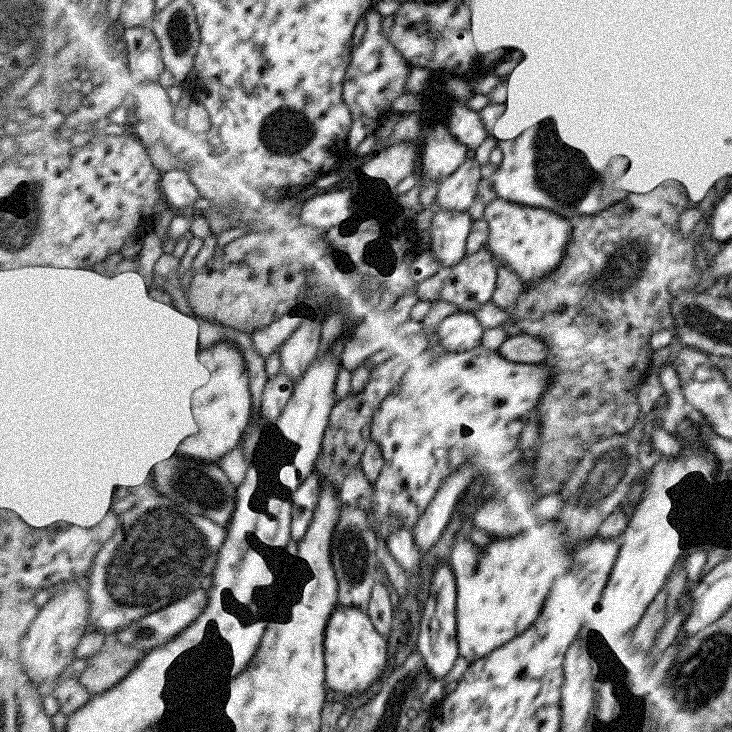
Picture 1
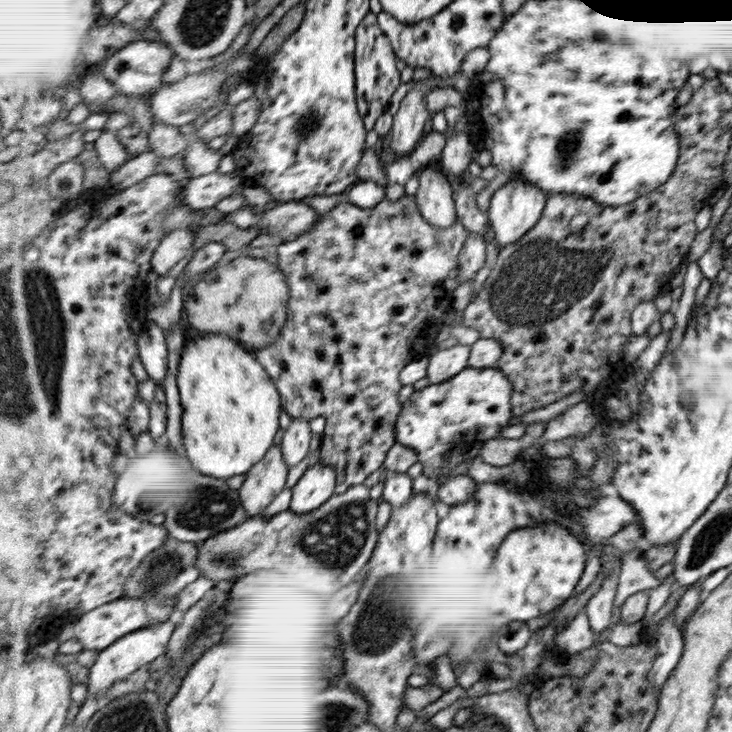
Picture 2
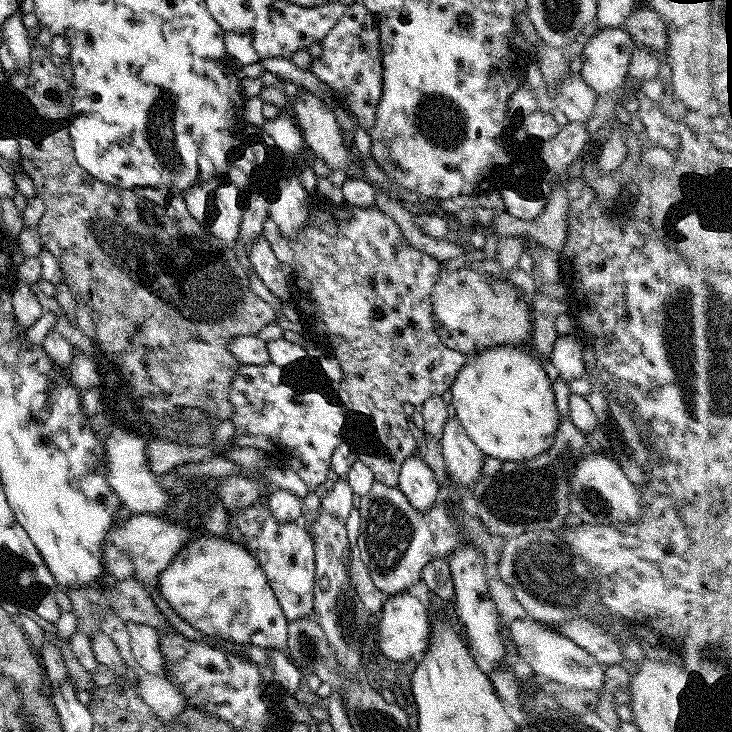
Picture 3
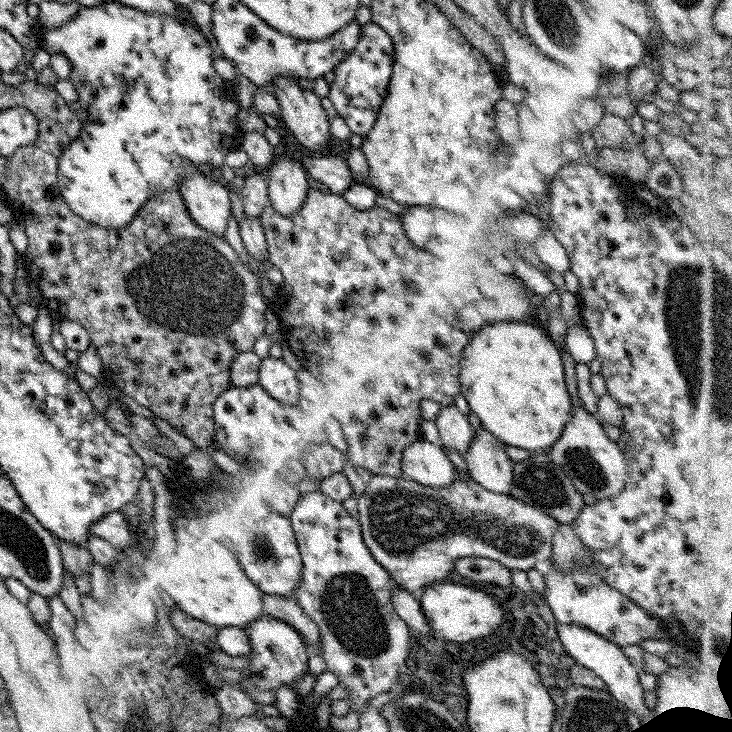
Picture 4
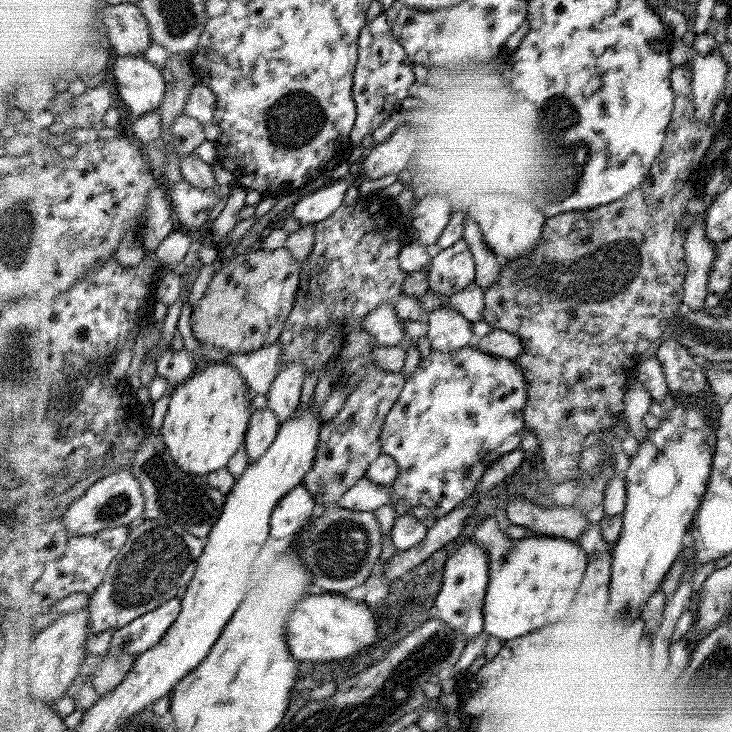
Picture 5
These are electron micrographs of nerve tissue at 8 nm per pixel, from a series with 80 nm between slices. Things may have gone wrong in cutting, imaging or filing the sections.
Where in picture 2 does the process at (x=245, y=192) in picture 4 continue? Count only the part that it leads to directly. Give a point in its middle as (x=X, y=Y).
(x=467, y=212)

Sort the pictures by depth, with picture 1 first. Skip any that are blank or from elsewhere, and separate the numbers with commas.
1, 5, 3, 2, 4

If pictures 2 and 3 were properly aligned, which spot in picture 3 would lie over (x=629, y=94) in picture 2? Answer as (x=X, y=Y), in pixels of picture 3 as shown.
(x=121, y=78)

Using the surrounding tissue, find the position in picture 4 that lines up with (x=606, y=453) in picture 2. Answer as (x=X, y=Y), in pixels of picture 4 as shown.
(x=127, y=468)

